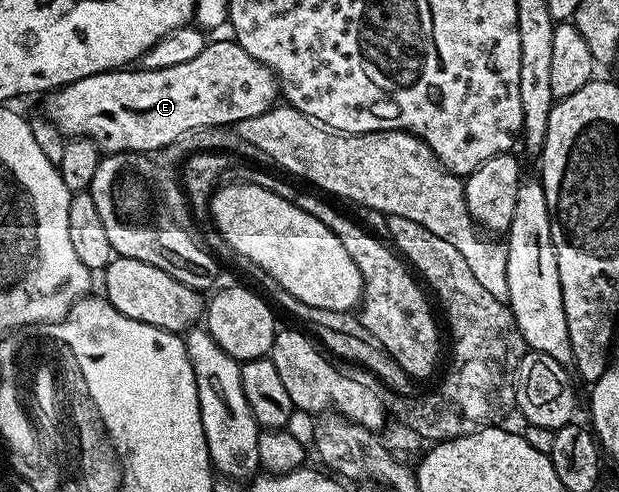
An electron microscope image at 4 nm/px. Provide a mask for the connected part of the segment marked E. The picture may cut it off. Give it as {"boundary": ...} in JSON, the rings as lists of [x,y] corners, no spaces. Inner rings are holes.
{"boundary":[[[208,41],[204,49],[198,51],[198,55],[194,55],[194,59],[190,59],[190,63],[177,63],[174,67],[162,67],[161,69],[145,69],[143,67],[114,69],[110,73],[90,75],[89,77],[78,79],[73,85],[64,85],[61,89],[53,89],[43,98],[43,101],[45,101],[42,113],[43,116],[52,120],[54,127],[58,127],[58,131],[63,133],[65,138],[87,137],[88,140],[94,142],[97,147],[103,150],[105,154],[145,153],[151,155],[156,150],[165,148],[168,144],[173,143],[178,135],[185,134],[186,131],[191,131],[194,128],[210,128],[211,125],[234,127],[242,119],[254,119],[254,115],[262,115],[266,110],[273,108],[280,96],[280,83],[270,67],[266,67],[261,61],[254,59],[235,41],[226,43]]]}

